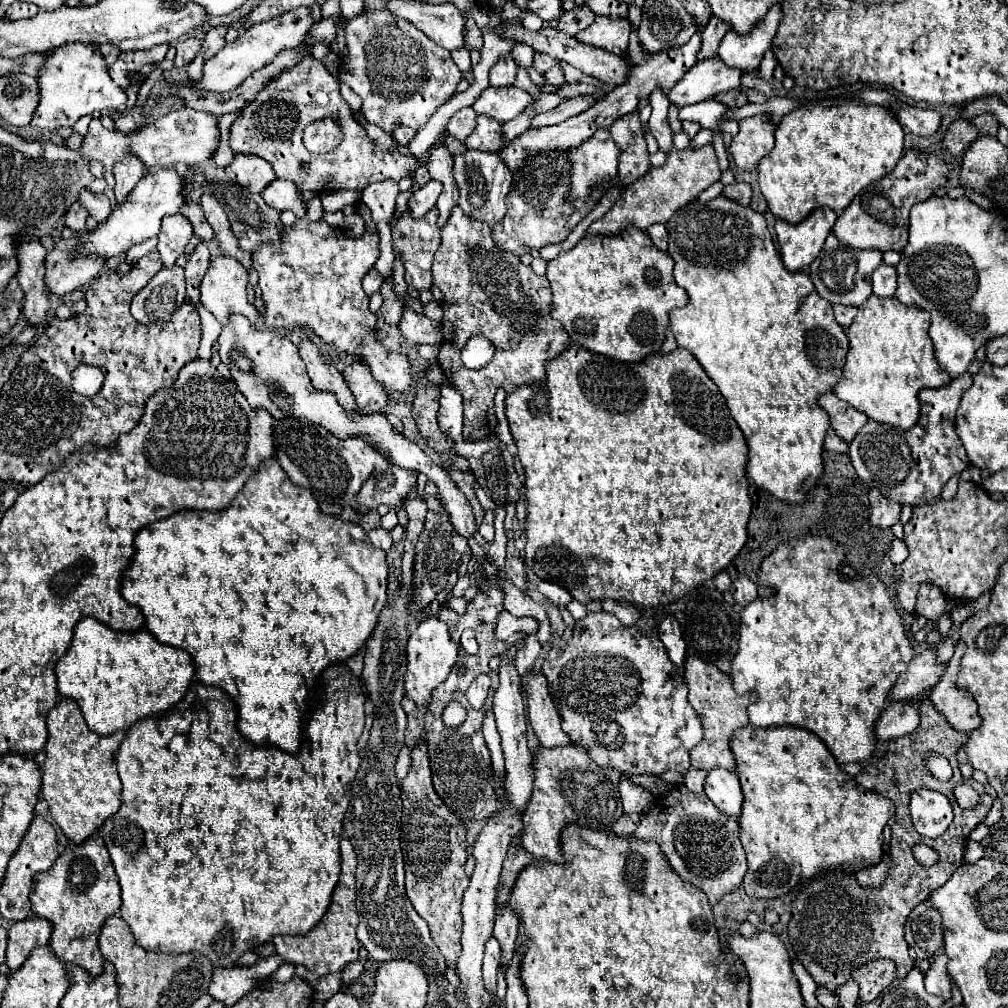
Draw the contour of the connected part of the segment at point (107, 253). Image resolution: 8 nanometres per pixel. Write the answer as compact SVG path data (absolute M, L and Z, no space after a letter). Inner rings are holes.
M164 168L156 170L154 174L144 176L136 188L130 192L126 202L116 204L110 218L102 224L98 224L94 230L88 230L82 236L76 236L78 244L74 246L74 252L80 256L100 256L100 258L110 258L118 254L126 254L134 244L140 244L160 232L160 220L168 214L176 214L180 206L186 202L182 196L182 178L176 174L174 168Z

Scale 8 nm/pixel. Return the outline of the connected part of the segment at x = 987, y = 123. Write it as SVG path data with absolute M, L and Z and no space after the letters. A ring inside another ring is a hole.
M980 114L980 116L974 116L972 118L974 126L978 128L980 136L996 136L998 132L998 120L992 116L992 114Z

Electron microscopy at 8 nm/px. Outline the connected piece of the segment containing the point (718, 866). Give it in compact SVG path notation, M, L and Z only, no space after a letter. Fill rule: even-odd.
M680 784L674 786L650 812L642 814L634 832L636 838L656 840L678 876L698 886L712 906L718 904L724 894L736 890L748 870L746 852L738 834L728 834L730 830L726 826L716 826L720 816L720 810L706 796L688 792L688 788Z

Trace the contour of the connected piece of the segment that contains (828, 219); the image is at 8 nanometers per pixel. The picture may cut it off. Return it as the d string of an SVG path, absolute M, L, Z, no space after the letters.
M818 208L806 220L798 224L788 224L784 220L776 220L776 236L780 244L780 256L784 268L790 272L798 272L808 266L824 246L826 236L832 232L838 214L830 208Z

